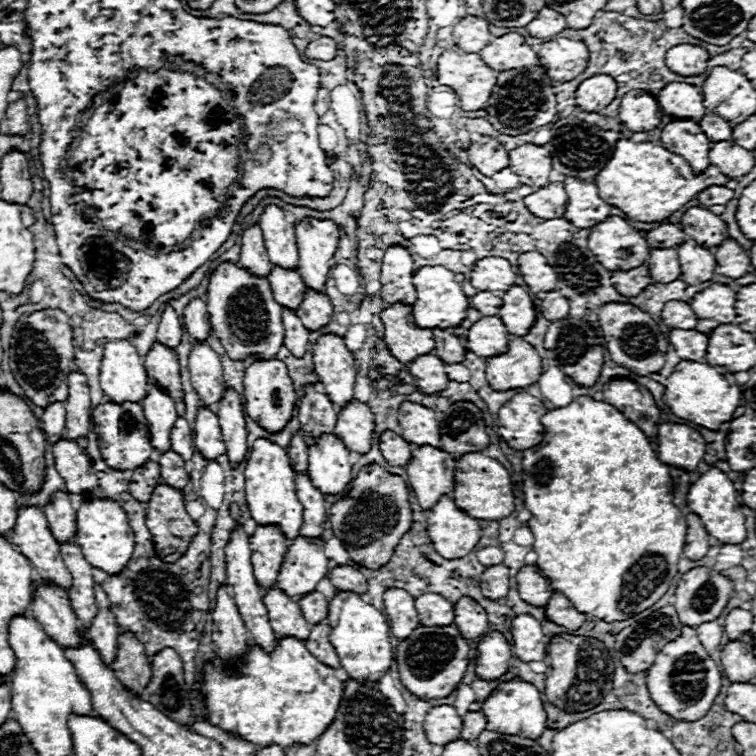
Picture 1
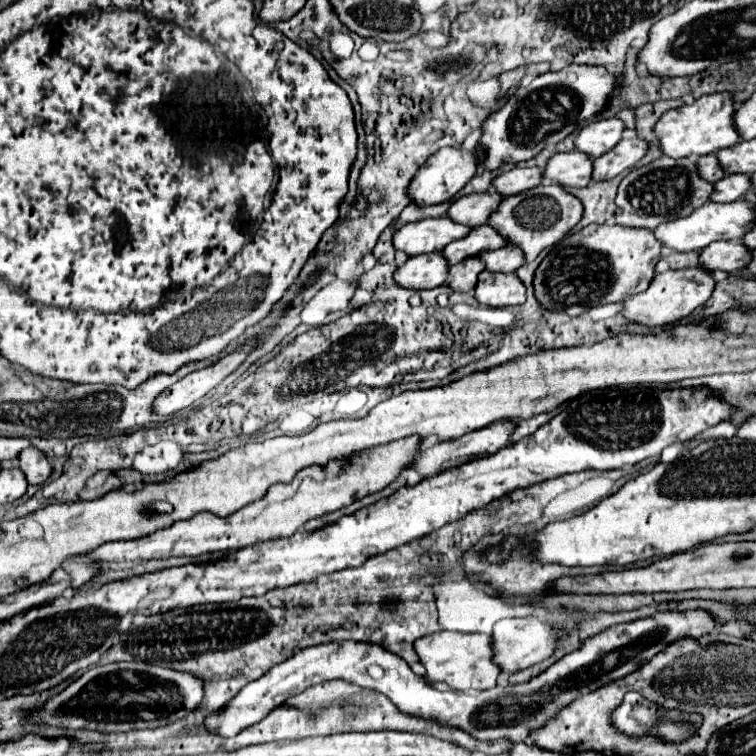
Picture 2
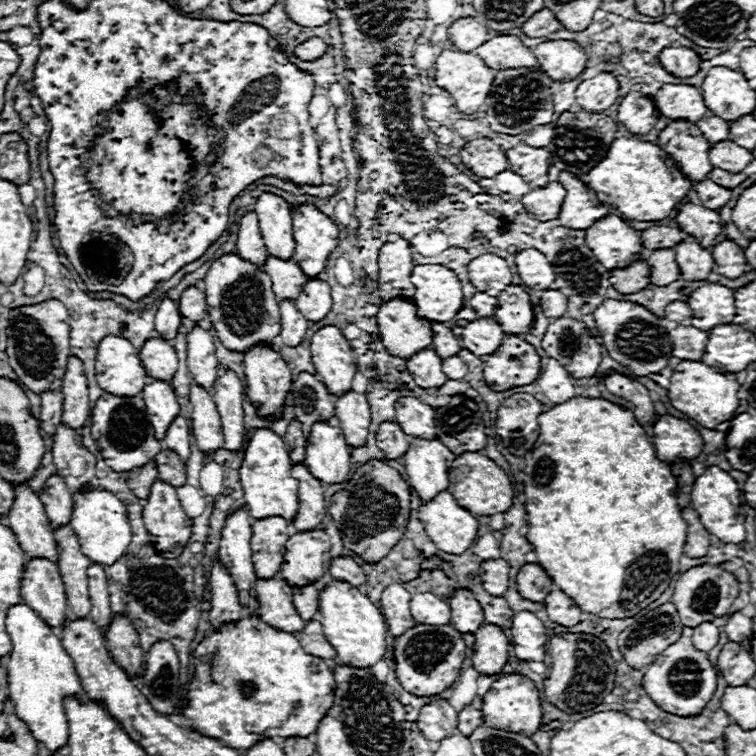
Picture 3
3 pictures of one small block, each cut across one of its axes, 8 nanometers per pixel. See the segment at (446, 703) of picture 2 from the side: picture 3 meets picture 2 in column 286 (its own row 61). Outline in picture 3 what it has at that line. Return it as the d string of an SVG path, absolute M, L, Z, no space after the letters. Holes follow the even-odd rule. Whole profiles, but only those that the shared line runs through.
M668 46L660 52L660 66L676 76L676 78L690 78L698 72L700 64L698 64L698 54L690 48L684 48L684 46Z

